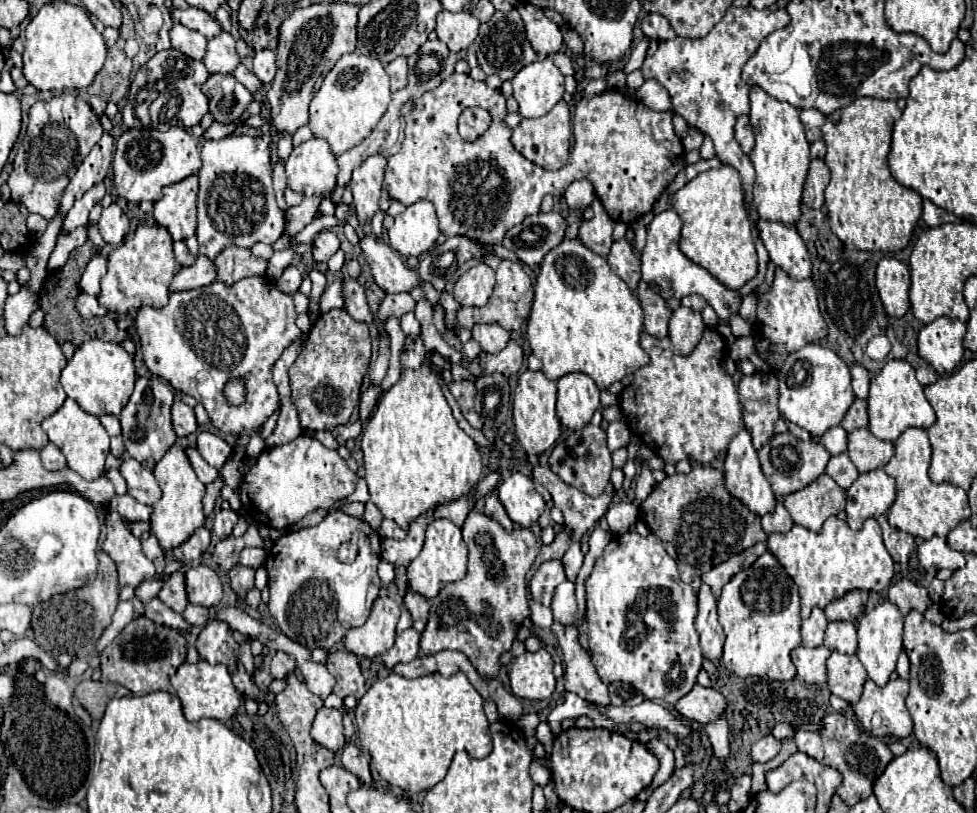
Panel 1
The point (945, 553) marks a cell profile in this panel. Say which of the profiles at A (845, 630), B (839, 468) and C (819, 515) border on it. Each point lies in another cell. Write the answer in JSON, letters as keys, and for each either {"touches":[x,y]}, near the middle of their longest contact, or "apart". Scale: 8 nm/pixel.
{"A":"apart","B":"apart","C":"apart"}

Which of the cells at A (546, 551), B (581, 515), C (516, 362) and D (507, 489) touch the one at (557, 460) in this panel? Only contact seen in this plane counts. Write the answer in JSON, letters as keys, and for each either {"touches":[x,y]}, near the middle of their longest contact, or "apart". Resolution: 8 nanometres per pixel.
{"A":"apart","B":{"touches":[572,484]},"C":"apart","D":"apart"}

